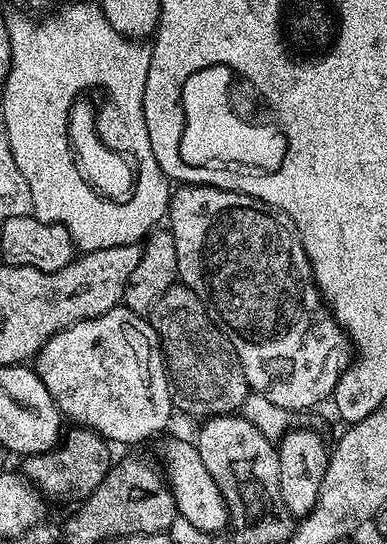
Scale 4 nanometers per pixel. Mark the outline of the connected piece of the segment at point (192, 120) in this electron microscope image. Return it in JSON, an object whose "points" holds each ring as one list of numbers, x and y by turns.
{"points":[[227,66,195,70,183,82,181,101,185,115,181,153,195,168,244,166,249,170,275,172,283,162,285,136,281,125,263,107,252,86]]}

